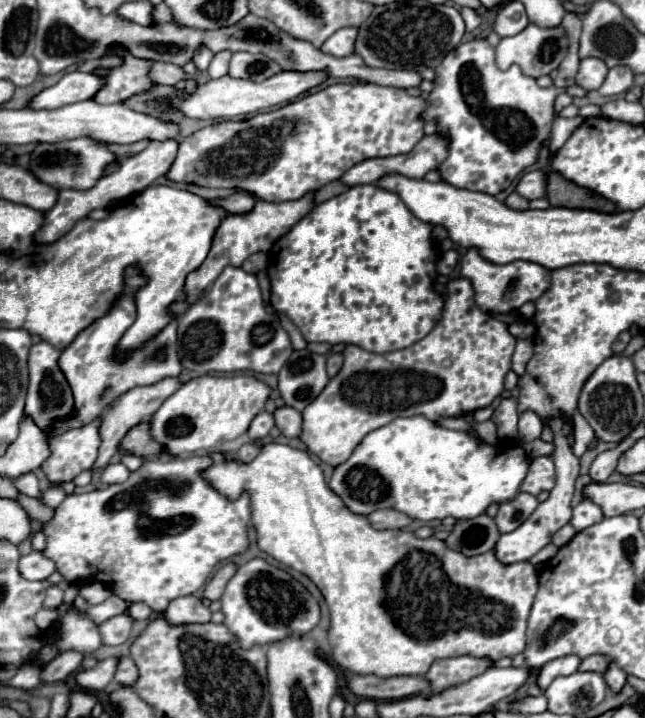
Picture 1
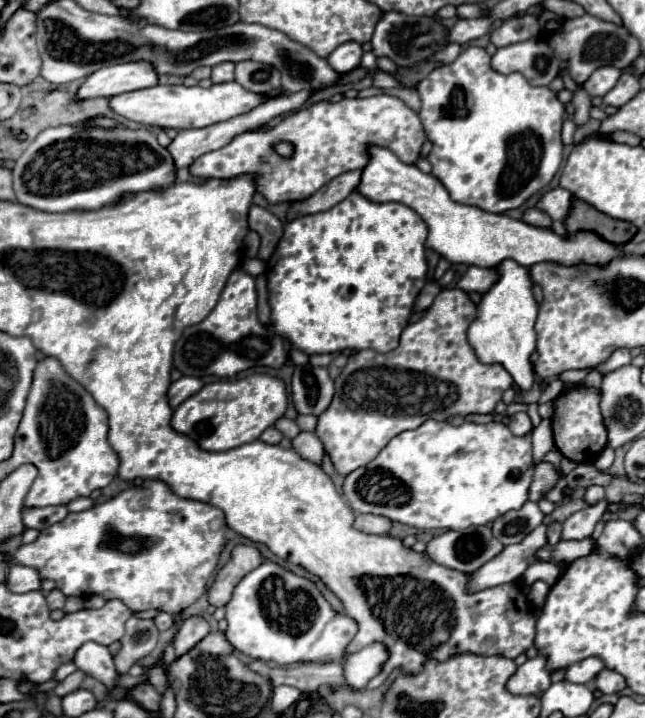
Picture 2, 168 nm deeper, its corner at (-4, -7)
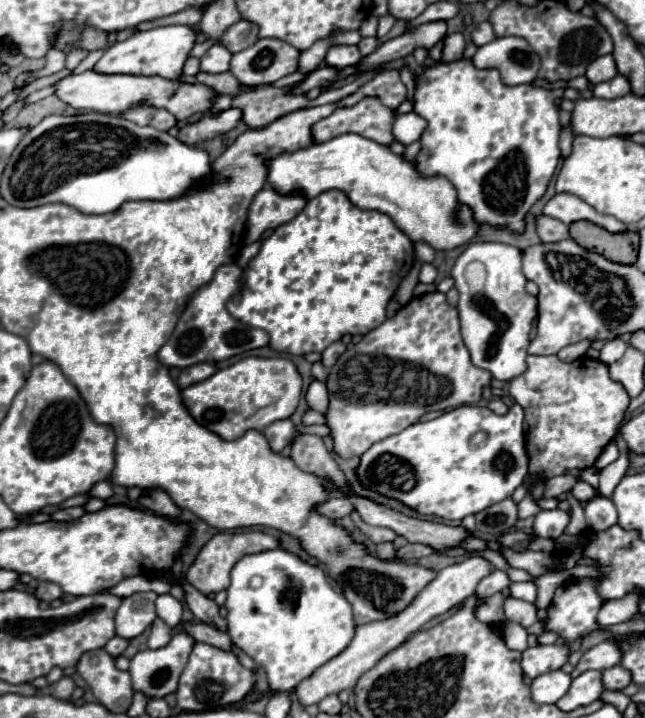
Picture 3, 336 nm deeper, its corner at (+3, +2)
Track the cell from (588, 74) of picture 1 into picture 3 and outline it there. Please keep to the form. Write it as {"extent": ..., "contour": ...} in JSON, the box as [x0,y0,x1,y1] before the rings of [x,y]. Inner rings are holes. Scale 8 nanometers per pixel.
{"extent":[586,54,618,84],"contour":[[[610,54],[596,58],[586,70],[586,78],[590,84],[600,84],[606,80],[612,80],[612,76],[616,76],[616,74],[618,74],[616,64],[614,64],[614,58]]]}

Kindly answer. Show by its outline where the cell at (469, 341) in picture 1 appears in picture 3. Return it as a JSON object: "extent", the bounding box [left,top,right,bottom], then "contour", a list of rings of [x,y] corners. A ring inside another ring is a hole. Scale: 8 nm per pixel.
{"extent":[324,292,492,458],"contour":[[[430,292],[412,298],[392,318],[384,320],[378,328],[368,332],[358,344],[348,348],[338,362],[328,370],[326,386],[330,392],[330,406],[324,414],[334,452],[340,458],[362,456],[372,444],[402,432],[410,424],[418,422],[426,412],[450,410],[462,404],[476,404],[482,398],[482,390],[490,386],[492,374],[484,368],[476,368],[470,360],[468,348],[460,336],[458,310],[446,302],[442,292]]]}

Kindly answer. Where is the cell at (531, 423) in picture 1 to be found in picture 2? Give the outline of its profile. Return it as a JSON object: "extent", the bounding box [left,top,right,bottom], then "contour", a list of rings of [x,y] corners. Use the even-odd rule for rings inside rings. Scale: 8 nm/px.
{"extent":[509,413,533,435],"contour":[[[515,413],[511,419],[509,419],[509,429],[515,433],[515,435],[525,435],[527,431],[533,429],[527,413]]]}

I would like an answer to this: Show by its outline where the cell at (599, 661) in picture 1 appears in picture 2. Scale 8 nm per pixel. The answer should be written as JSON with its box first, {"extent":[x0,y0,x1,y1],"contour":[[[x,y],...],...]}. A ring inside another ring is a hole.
{"extent":[593,669,627,695],"contour":[[[603,669],[595,677],[593,687],[597,687],[601,693],[607,693],[609,695],[609,693],[621,693],[627,687],[627,683],[625,683],[625,677],[623,675],[619,675],[619,673],[611,671],[611,669]]]}

